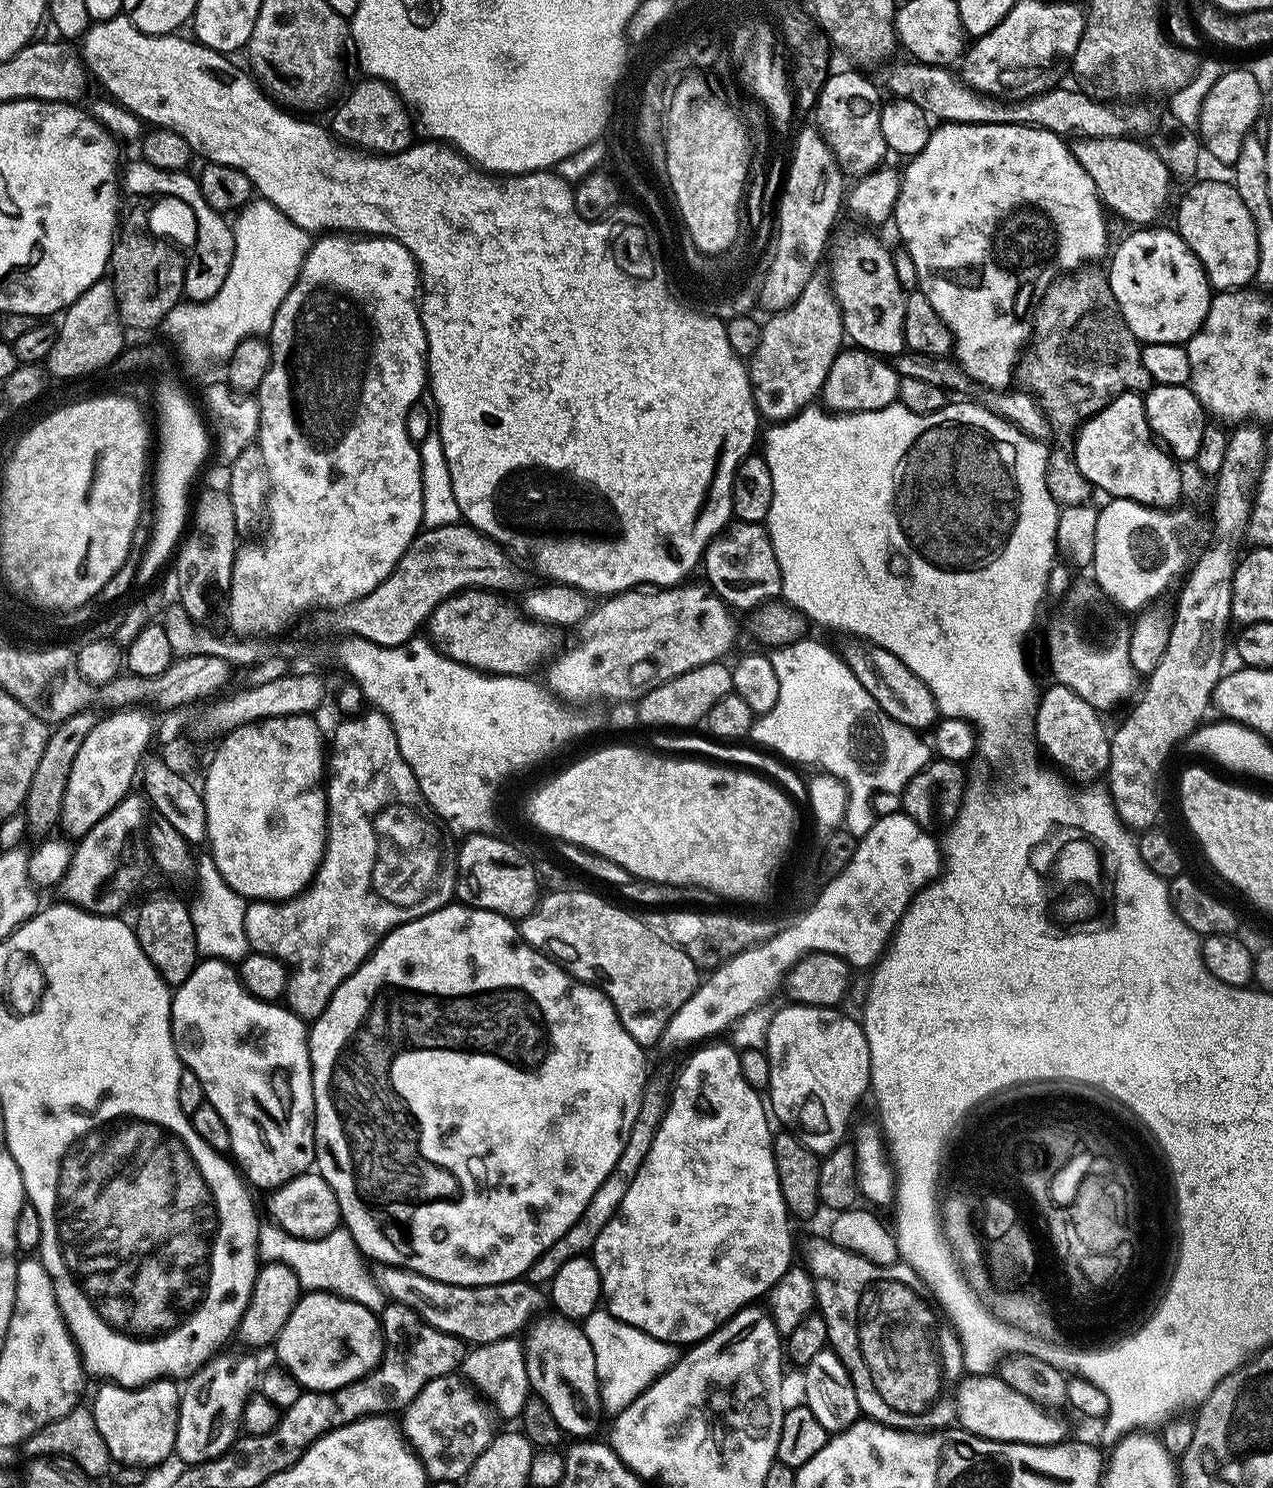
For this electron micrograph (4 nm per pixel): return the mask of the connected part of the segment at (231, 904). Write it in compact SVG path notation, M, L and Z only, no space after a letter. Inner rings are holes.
M197 855L194 860L194 875L200 885L196 888L196 897L190 900L196 931L196 951L209 960L239 962L250 951L245 930L248 904L245 897L238 895L222 878L222 874L218 874L218 866L212 855L203 855Z

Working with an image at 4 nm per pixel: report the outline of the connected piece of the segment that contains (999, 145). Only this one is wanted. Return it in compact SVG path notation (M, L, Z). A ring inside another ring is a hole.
M944 122L933 127L926 146L905 164L908 165L904 170L902 169L900 193L897 195L894 209L894 223L896 222L896 232L900 235L899 243L914 260L918 290L926 294L926 298L930 298L930 306L934 306L938 318L942 318L942 322L950 330L954 345L954 359L960 365L961 370L971 378L973 385L983 386L988 390L1007 389L1011 385L1008 383L1012 380L1012 371L1017 371L1022 349L1032 335L1030 308L1024 304L1030 303L1031 305L1034 297L1043 293L1053 279L1051 270L1044 263L1051 256L1056 256L1057 266L1064 268L1060 270L1076 270L1083 265L1080 264L1083 260L1094 260L1104 252L1104 246L1108 242L1108 226L1104 222L1106 209L1100 195L1096 192L1090 174L1086 174L1083 166L1073 158L1071 147L1061 137L1048 132L1045 128L1034 128L1027 124L949 124ZM999 244L1000 256L1004 260L1032 260L1032 280L1023 280L1018 273L1003 268L996 261L996 247Z

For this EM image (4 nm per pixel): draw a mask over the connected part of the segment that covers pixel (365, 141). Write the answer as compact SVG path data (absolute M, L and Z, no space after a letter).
M364 78L361 81L361 84L353 86L352 93L344 100L344 105L333 114L331 131L343 143L369 154L391 154L412 147L414 116L404 97L385 80Z

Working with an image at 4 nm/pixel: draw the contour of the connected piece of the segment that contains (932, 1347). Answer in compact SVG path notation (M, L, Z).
M816 1236L813 1240L808 1240L804 1244L804 1260L803 1267L807 1268L808 1273L812 1275L812 1279L816 1282L816 1302L818 1305L819 1315L823 1316L826 1322L826 1330L828 1331L828 1343L831 1350L845 1364L846 1370L852 1379L854 1390L857 1394L857 1402L861 1413L869 1420L877 1420L880 1424L888 1424L891 1428L903 1428L905 1430L943 1430L956 1420L956 1398L951 1391L944 1392L944 1388L948 1390L955 1389L965 1375L964 1355L960 1349L960 1339L956 1337L955 1328L945 1327L944 1336L940 1336L940 1320L942 1324L942 1316L938 1311L938 1305L932 1298L932 1294L926 1287L922 1277L916 1273L915 1267L908 1262L897 1262L890 1266L882 1266L870 1262L866 1258L862 1258L853 1252L847 1252L844 1248L839 1248L837 1244L823 1236Z

